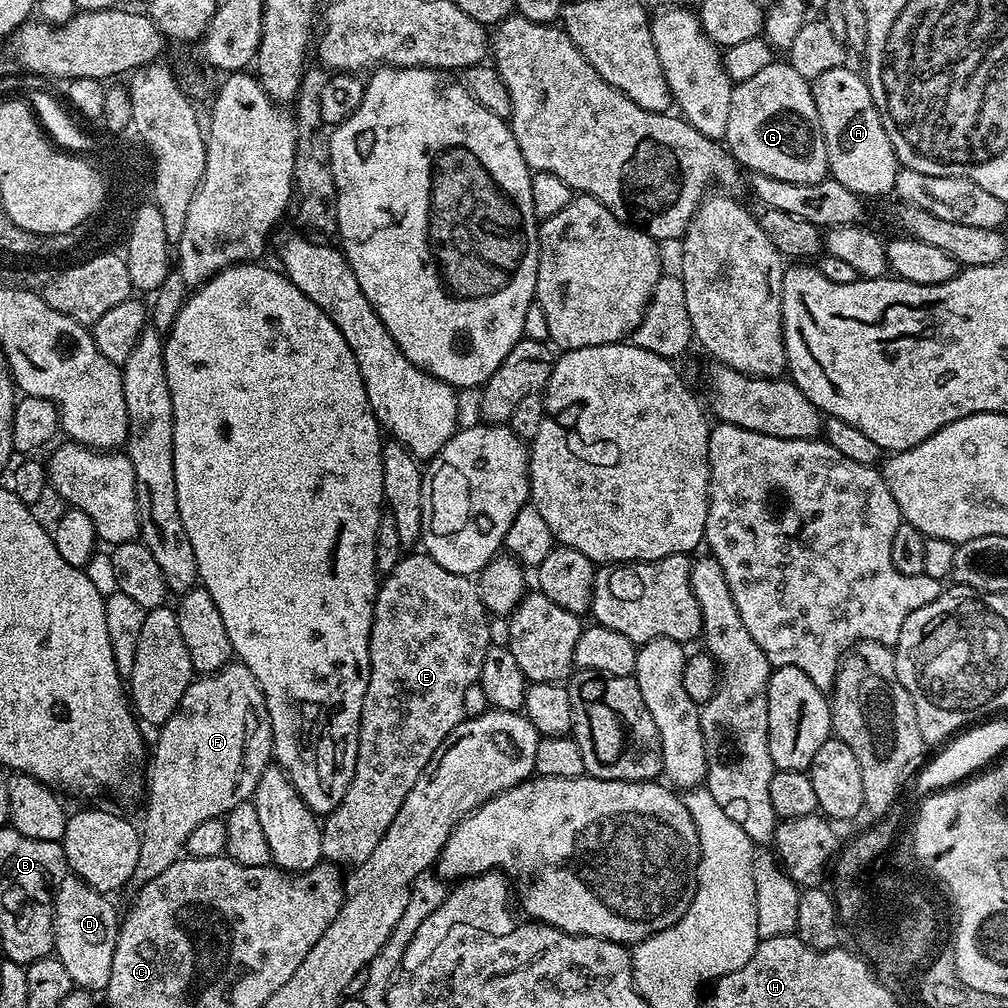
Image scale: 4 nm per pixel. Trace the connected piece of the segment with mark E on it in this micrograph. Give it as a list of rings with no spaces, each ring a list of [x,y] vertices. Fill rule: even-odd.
[[[416,551],[413,556],[411,554],[401,556],[398,566],[394,566],[394,570],[386,573],[379,581],[376,590],[376,605],[372,615],[372,629],[368,643],[370,678],[366,686],[366,698],[360,715],[360,737],[358,738],[358,758],[354,766],[354,778],[340,805],[323,817],[320,829],[322,857],[327,863],[337,866],[345,866],[344,864],[359,866],[362,862],[366,862],[366,858],[370,858],[370,854],[374,854],[374,846],[378,846],[378,842],[382,842],[382,834],[386,834],[386,830],[390,830],[398,810],[402,810],[402,802],[406,802],[406,794],[410,794],[410,790],[414,790],[414,782],[418,782],[418,774],[422,774],[422,770],[426,770],[426,766],[434,758],[438,746],[442,746],[442,742],[446,742],[450,730],[457,728],[466,719],[463,710],[466,690],[479,681],[482,674],[482,662],[486,658],[486,650],[493,643],[492,628],[488,625],[490,613],[484,607],[484,599],[480,595],[477,581],[462,574],[454,574],[450,570],[446,570],[446,566],[438,566],[438,562],[434,562],[434,558],[430,558],[423,551]]]

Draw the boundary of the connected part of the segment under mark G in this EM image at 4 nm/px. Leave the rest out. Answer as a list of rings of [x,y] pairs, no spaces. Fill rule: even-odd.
[[[774,62],[758,70],[754,78],[733,87],[723,143],[737,165],[749,173],[761,172],[770,178],[782,178],[782,182],[799,184],[822,182],[830,176],[812,85],[787,62]]]

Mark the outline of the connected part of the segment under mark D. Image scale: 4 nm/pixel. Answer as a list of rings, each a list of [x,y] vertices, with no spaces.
[[[71,874],[56,887],[52,925],[56,947],[54,955],[66,966],[73,985],[91,994],[103,993],[110,982],[118,931],[118,912],[103,892],[94,890],[85,880]]]

